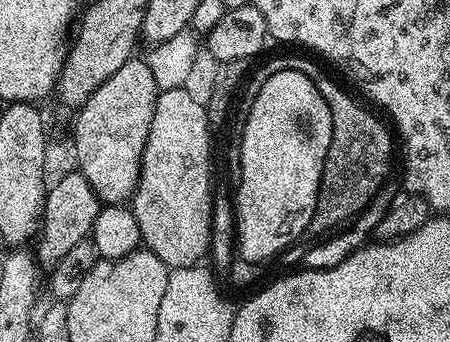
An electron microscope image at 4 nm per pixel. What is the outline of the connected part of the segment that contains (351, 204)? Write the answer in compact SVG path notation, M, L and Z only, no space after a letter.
M288 57L282 61L282 65L285 69L297 69L299 73L305 73L314 83L314 87L318 87L322 99L326 99L326 107L330 107L332 116L330 147L324 160L314 215L307 227L309 234L324 235L351 222L357 214L362 213L384 181L388 180L390 177L388 164L392 161L393 134L390 129L388 134L387 127L367 109L369 108L367 104L359 105L334 78L328 77L323 64L315 65L311 61L313 58L308 57Z

